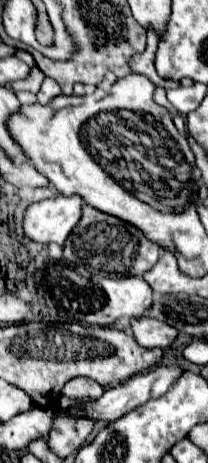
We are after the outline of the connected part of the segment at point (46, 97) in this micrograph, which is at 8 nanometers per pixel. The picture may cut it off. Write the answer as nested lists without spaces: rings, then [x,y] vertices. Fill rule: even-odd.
[[[45,79],[45,83],[41,85],[41,91],[39,91],[37,99],[39,99],[41,105],[49,105],[49,101],[55,99],[59,93],[61,93],[59,85],[57,85],[53,79]]]

